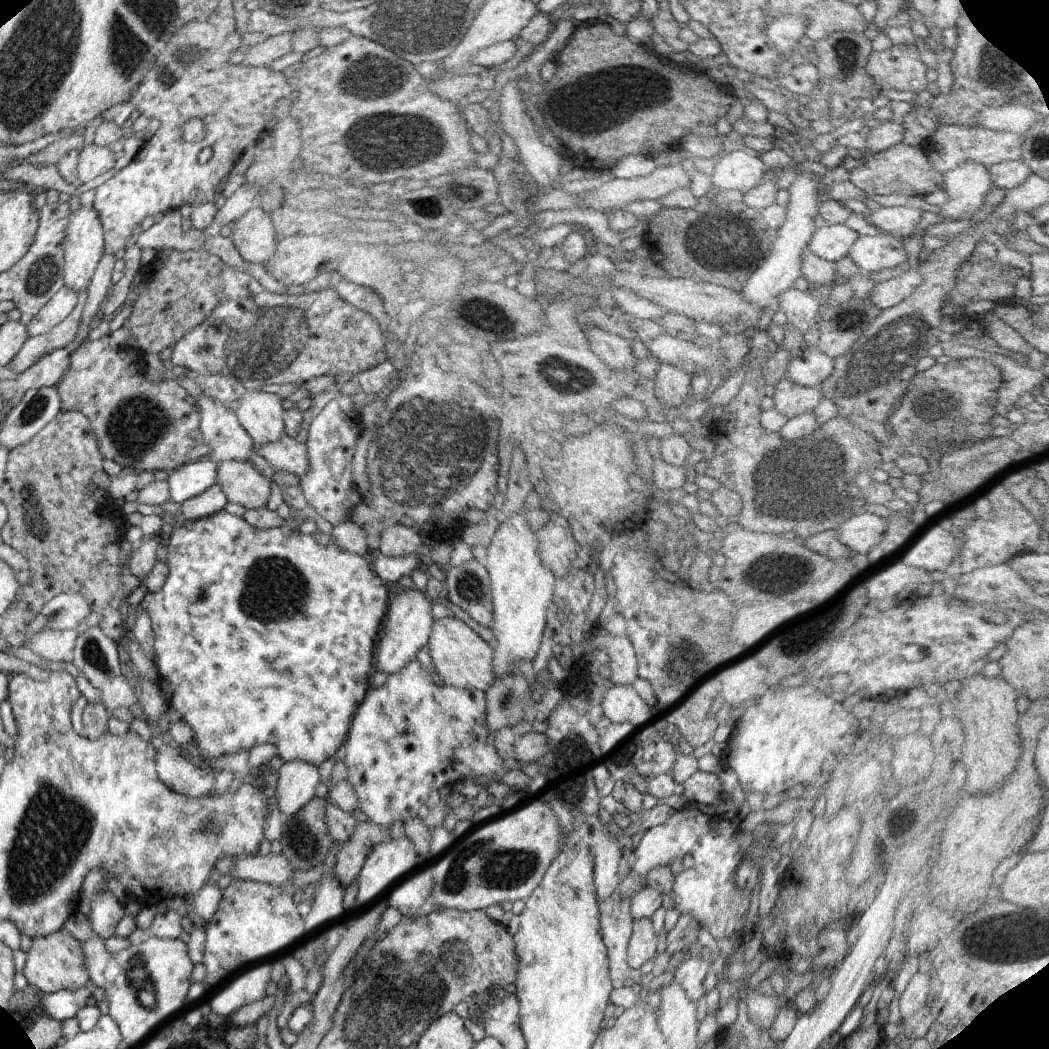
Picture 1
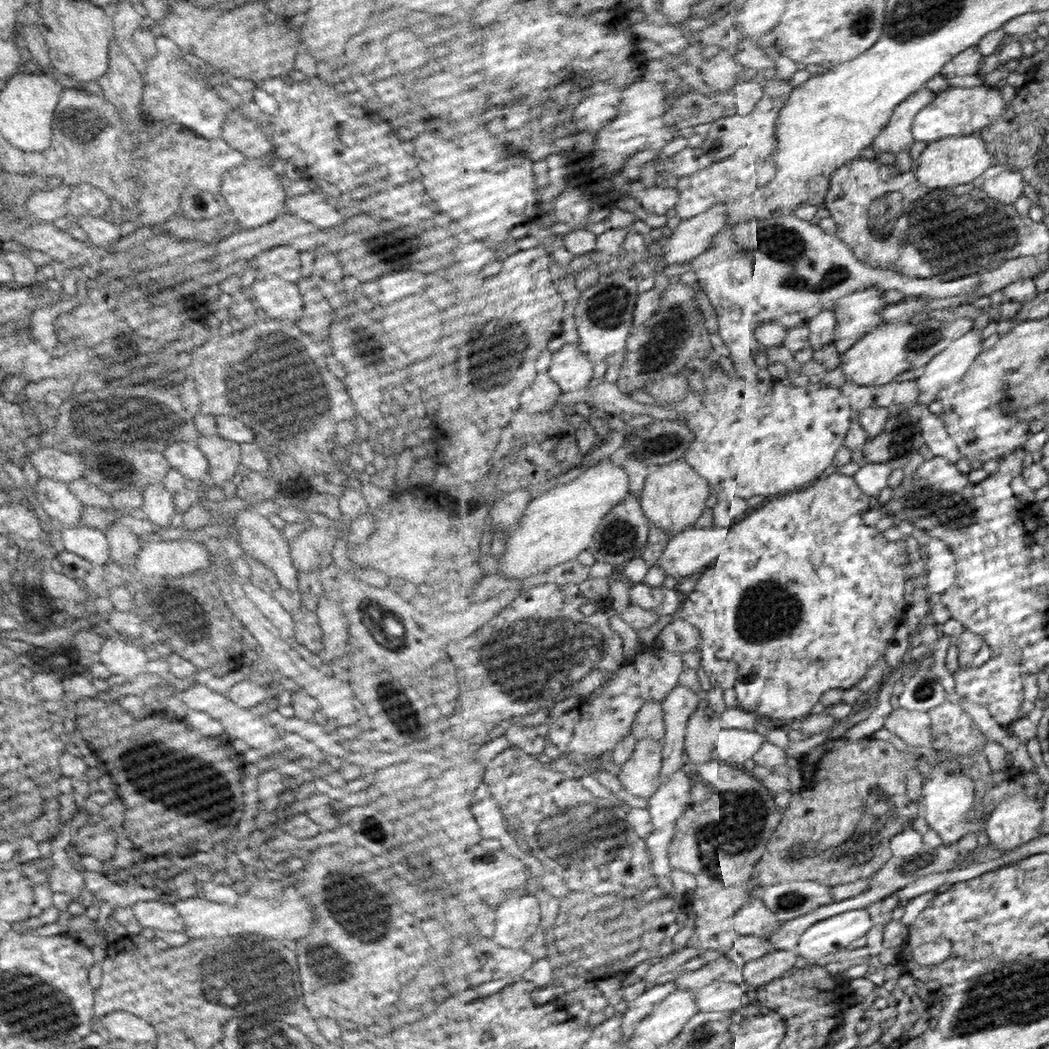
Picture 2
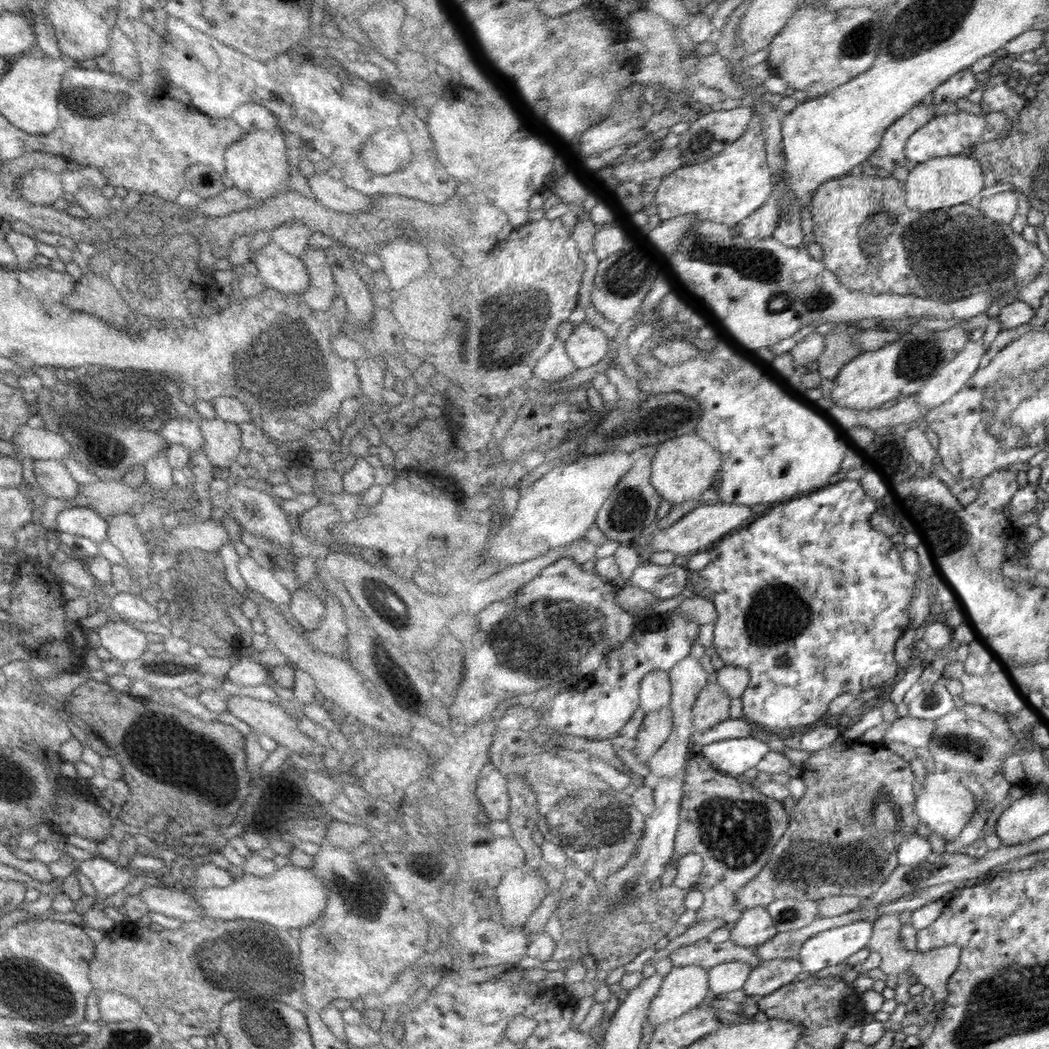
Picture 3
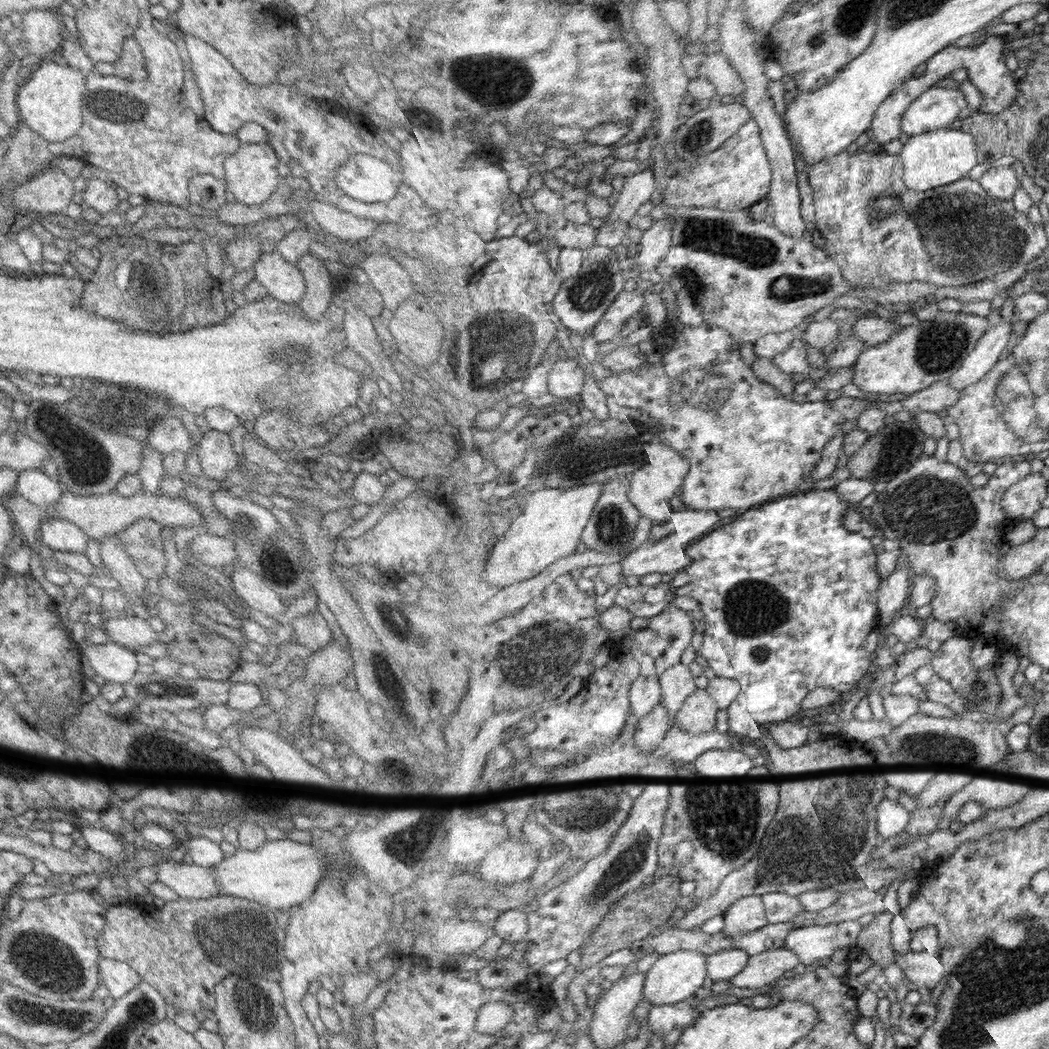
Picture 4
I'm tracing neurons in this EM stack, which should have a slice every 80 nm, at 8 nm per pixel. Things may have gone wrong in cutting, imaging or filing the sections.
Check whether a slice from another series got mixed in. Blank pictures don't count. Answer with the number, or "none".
none

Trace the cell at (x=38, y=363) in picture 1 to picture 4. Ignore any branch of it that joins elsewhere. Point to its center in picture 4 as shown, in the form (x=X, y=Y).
(x=749, y=915)

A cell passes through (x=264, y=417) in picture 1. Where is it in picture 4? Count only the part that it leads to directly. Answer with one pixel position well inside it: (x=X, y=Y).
(x=651, y=732)

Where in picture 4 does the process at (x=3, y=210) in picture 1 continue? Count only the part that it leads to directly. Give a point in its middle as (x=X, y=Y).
(x=731, y=1042)

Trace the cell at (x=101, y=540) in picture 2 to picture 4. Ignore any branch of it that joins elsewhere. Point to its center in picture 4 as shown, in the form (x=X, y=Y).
(x=62, y=537)

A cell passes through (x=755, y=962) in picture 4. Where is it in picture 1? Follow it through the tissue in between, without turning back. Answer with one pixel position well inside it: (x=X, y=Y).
(x=10, y=335)

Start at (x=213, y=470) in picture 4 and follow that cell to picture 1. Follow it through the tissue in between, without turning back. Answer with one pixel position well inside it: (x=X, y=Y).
(x=793, y=400)

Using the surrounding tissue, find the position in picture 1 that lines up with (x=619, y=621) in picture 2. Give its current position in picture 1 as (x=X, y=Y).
(x=406, y=520)

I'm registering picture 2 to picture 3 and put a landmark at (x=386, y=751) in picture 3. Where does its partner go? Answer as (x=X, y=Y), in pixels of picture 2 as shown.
(x=382, y=769)

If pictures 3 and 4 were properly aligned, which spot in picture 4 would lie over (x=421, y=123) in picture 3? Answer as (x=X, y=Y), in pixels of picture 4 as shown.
(x=400, y=157)

